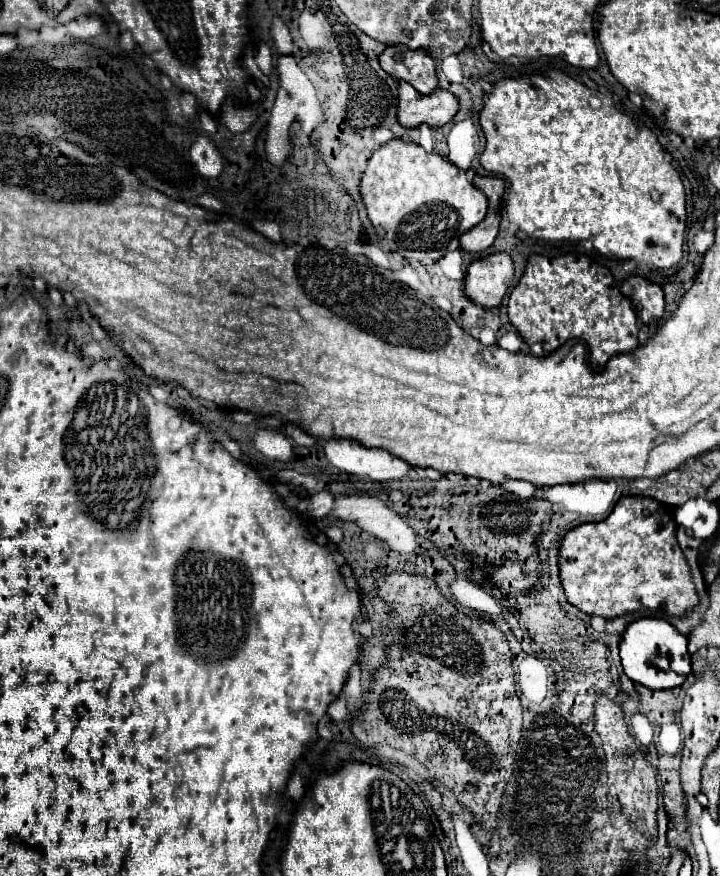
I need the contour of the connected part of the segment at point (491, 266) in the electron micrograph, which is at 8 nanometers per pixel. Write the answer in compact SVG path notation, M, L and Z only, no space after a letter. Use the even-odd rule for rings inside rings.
M496 252L468 266L464 292L474 304L480 304L484 308L496 308L500 306L512 280L514 260L508 252Z

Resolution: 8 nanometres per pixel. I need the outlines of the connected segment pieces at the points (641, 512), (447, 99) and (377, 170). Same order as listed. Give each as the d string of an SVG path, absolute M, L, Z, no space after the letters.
M622 496L606 520L572 528L562 540L558 560L566 600L590 616L602 616L610 620L630 612L648 612L656 618L680 618L700 602L692 582L690 566L676 542L676 522L672 510L658 500L644 496Z
M408 82L398 88L398 120L406 128L430 124L434 128L448 124L458 112L458 100L452 92L436 88L428 96L420 96Z
M398 138L370 156L360 194L378 236L406 260L440 260L446 252L460 248L460 236L482 222L488 212L484 192L468 180L464 170L436 152L424 152L422 146Z

